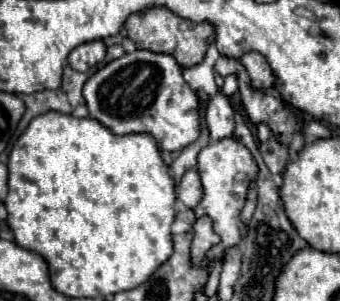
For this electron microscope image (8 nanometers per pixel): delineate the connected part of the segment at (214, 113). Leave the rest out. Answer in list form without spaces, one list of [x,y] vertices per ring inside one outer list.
[[[221,90],[209,96],[207,108],[205,108],[205,122],[213,142],[233,136],[233,108]]]

